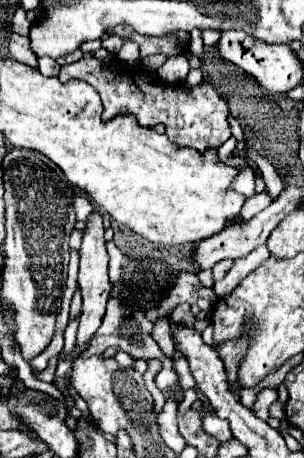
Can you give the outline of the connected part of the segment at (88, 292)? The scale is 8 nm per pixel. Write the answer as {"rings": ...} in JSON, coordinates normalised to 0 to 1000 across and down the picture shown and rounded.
{"rings":[[[306,461],[293,483],[286,483],[286,504],[273,513],[273,535],[266,535],[266,574],[260,574],[260,627],[273,640],[273,679],[260,692],[260,727],[253,727],[253,758],[280,758],[299,736],[313,731],[313,723],[332,710],[332,697],[345,688],[345,666],[365,640],[365,614],[352,600],[352,574],[359,574],[359,557],[345,544],[345,522],[339,522],[339,478],[326,469],[326,461]]]}

